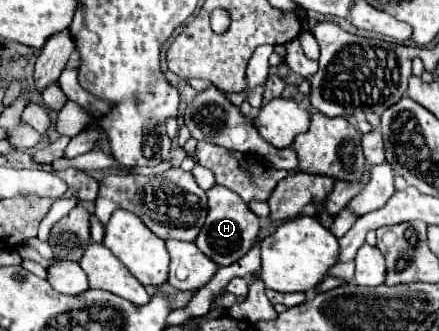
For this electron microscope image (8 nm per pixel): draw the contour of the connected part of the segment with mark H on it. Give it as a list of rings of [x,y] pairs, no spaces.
[[[214,185],[212,189],[208,189],[208,217],[200,235],[196,237],[196,245],[206,257],[210,257],[218,265],[232,265],[258,243],[258,235],[260,219],[246,207],[246,203],[234,191],[222,185]]]

